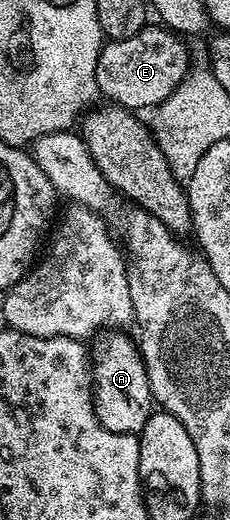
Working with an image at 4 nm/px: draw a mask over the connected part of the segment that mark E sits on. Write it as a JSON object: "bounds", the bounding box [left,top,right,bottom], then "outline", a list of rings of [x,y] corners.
{"bounds":[95,26,192,110],"outline":[[[147,26],[132,34],[132,38],[107,39],[103,43],[96,62],[95,78],[99,93],[109,103],[131,110],[153,109],[167,100],[187,79],[192,65],[190,52],[181,40],[183,37],[165,26],[157,27]]]}

